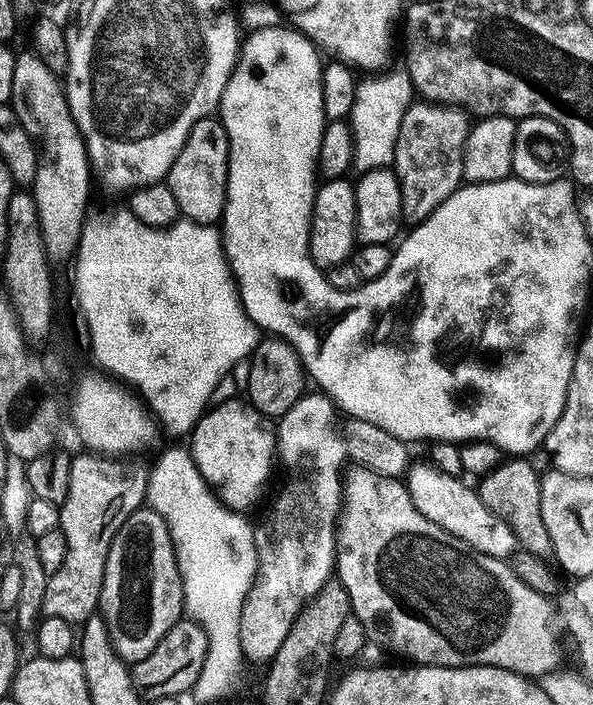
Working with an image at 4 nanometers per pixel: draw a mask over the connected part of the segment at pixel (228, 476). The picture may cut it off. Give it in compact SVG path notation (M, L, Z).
M247 399L224 400L220 405L209 407L201 416L200 421L190 433L190 455L193 462L198 466L202 478L221 497L226 498L227 503L232 506L248 504L264 488L272 468L274 472L274 455L276 453L276 437L273 429L268 429L269 421L263 412L259 412Z

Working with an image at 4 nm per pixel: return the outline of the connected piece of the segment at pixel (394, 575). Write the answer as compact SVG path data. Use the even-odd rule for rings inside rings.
M375 470L367 471L356 472L352 477L349 475L346 480L346 505L343 507L342 521L338 526L338 544L340 547L338 552L338 580L348 590L351 615L357 616L364 623L369 637L375 643L377 640L378 643L393 648L398 655L405 656L408 659L405 661L416 666L439 666L441 668L487 666L489 668L505 668L529 678L540 678L536 676L544 678L555 673L557 671L555 668L564 660L566 639L562 637L561 630L553 624L551 609L548 608L548 604L543 603L540 597L536 596L536 591L529 591L530 585L525 583L519 571L508 576L508 580L500 580L500 576L504 576L504 568L496 568L496 564L492 564L492 556L474 550L466 542L462 542L462 538L442 530L442 526L430 522L426 518L426 514L422 514L418 510L418 506L414 506L412 495L409 494L407 483L403 479L394 476L382 476ZM504 592L508 592L508 612L504 612L504 608L500 608L500 612L496 612L496 596L500 596L500 600L504 600Z

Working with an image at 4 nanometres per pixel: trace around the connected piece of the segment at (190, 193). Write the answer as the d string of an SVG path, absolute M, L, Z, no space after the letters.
M215 115L203 116L190 130L182 150L178 150L178 158L170 166L166 177L168 189L181 217L190 219L195 224L215 225L224 214L224 200L228 196L228 135L223 120Z

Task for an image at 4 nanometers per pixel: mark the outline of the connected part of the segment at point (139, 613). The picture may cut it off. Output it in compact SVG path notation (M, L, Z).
M141 506L126 518L126 522L118 530L114 542L110 546L110 554L106 558L106 574L104 585L98 594L99 611L107 620L108 629L114 638L116 653L126 662L135 662L146 658L154 646L185 615L184 578L182 565L176 560L176 548L170 538L170 530L166 526L164 516L158 514L150 506Z

